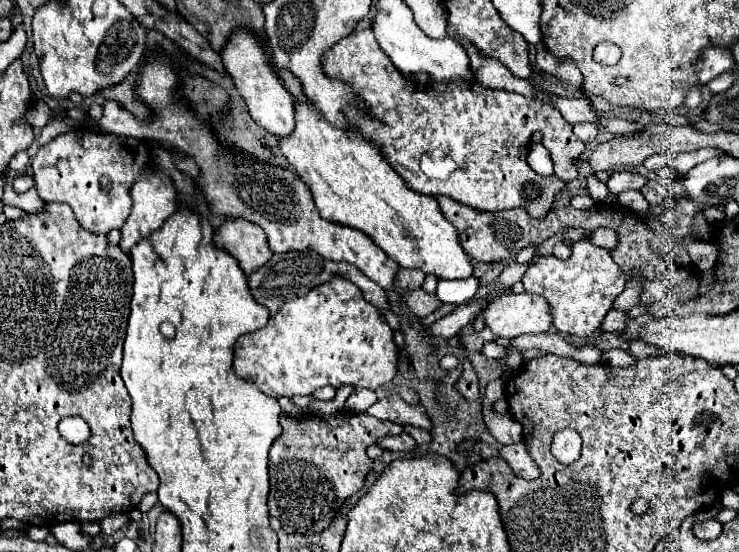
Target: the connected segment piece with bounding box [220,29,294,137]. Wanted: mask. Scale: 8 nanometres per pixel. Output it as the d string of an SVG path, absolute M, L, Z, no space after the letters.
M238 29L238 33L230 37L230 45L226 45L226 49L222 49L220 55L226 65L226 71L234 79L238 93L248 103L252 119L276 137L288 135L294 129L294 99L286 91L286 87L280 83L276 73L272 71L270 57L266 55L266 49L262 49L262 43L258 41L258 37L254 37L254 33L250 31Z

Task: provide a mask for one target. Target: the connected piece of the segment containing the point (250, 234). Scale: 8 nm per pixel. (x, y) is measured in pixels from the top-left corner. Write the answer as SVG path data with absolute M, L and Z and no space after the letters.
M228 219L216 233L216 245L230 251L246 275L266 265L274 255L262 227L246 219Z

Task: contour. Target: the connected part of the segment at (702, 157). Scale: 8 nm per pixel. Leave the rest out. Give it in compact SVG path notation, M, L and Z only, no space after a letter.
M696 149L696 151L690 151L690 153L678 153L678 155L674 155L670 165L674 167L676 175L684 175L694 165L698 165L698 163L710 159L710 157L722 157L722 151L720 149Z

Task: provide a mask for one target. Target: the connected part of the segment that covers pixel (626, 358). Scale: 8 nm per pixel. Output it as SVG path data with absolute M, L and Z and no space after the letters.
M610 349L604 353L604 361L614 367L630 367L630 365L636 365L638 357L626 349Z

